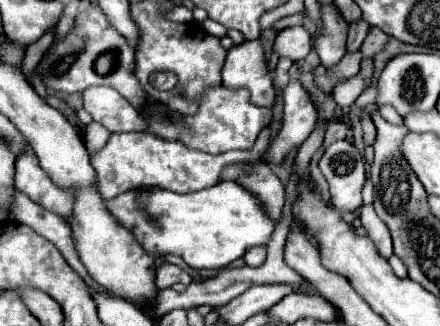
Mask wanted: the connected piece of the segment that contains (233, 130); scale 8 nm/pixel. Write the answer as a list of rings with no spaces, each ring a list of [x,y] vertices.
[[[225,85],[205,89],[195,115],[179,115],[177,111],[171,111],[171,107],[159,103],[151,95],[147,95],[147,103],[141,107],[139,113],[145,119],[147,133],[167,141],[179,141],[189,149],[205,151],[211,155],[219,155],[231,149],[251,149],[255,145],[259,131],[267,127],[273,117],[271,109],[257,107],[249,101],[247,89],[231,89]]]

